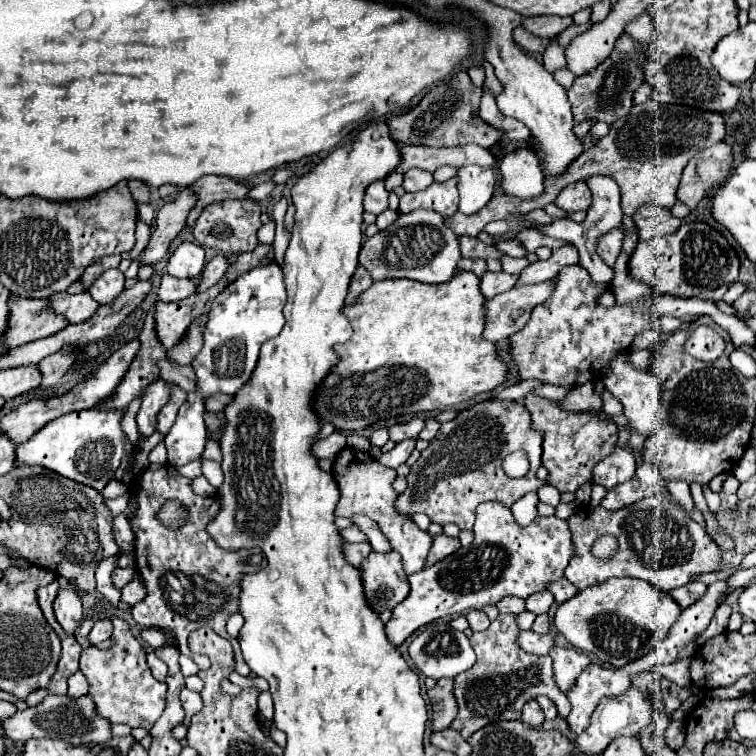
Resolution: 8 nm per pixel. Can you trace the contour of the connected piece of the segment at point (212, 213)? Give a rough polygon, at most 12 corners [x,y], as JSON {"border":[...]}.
{"border":[[209,204],[193,236],[225,256],[257,246],[259,204]]}

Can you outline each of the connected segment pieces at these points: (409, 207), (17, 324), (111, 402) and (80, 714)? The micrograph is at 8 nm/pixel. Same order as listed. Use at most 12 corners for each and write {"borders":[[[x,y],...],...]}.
{"borders":[[[457,178],[433,182],[427,190],[401,196],[399,212],[419,208],[453,216]],[[11,298],[3,344],[53,336],[69,322],[49,300]],[[147,314],[141,350],[121,384],[99,408],[123,410],[161,378],[157,362],[165,348]],[[47,694],[1,724],[9,738],[105,744],[111,722],[89,694]]]}

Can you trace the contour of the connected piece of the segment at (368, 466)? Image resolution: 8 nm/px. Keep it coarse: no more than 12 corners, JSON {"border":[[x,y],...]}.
{"border":[[343,448],[333,464],[335,516],[365,514],[401,554],[425,568],[433,538],[395,512],[395,470]]}

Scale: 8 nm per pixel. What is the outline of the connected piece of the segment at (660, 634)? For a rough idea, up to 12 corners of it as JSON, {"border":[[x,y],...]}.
{"border":[[637,578],[563,602],[555,626],[611,668],[645,656],[681,610]]}

